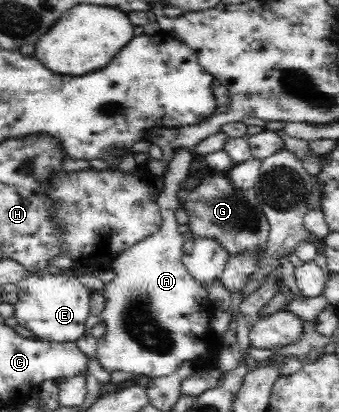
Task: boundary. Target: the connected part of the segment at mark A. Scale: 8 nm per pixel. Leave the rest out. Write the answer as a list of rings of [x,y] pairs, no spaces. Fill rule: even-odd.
[[[176,147],[168,161],[168,171],[163,177],[164,187],[155,199],[163,218],[162,228],[124,251],[124,254],[118,255],[112,263],[116,279],[105,284],[103,293],[107,303],[100,315],[107,332],[105,336],[98,338],[96,349],[96,362],[106,373],[123,371],[156,379],[174,372],[185,361],[191,361],[202,369],[211,367],[217,360],[217,352],[221,351],[218,350],[221,347],[220,335],[215,335],[208,327],[214,312],[212,299],[209,299],[206,290],[200,288],[200,284],[188,274],[182,264],[184,239],[183,234],[178,231],[176,218],[176,211],[180,206],[178,189],[181,181],[188,177],[188,167],[194,161],[194,155],[193,149],[189,147]]]

